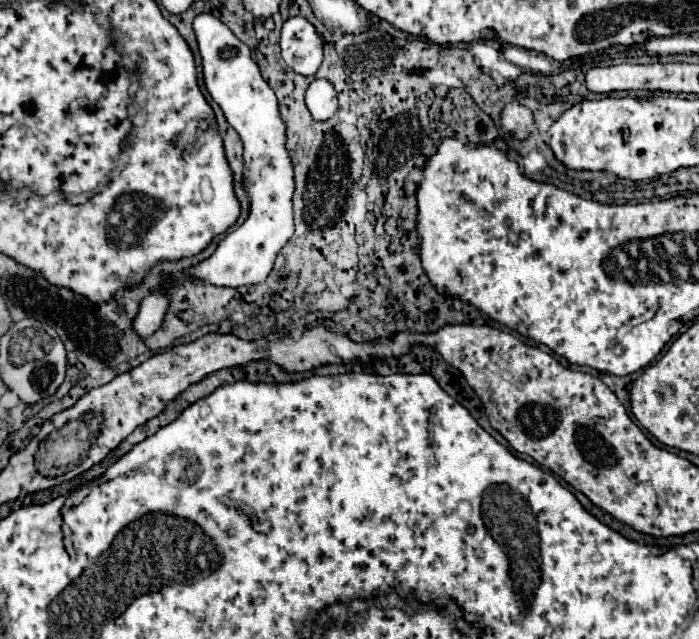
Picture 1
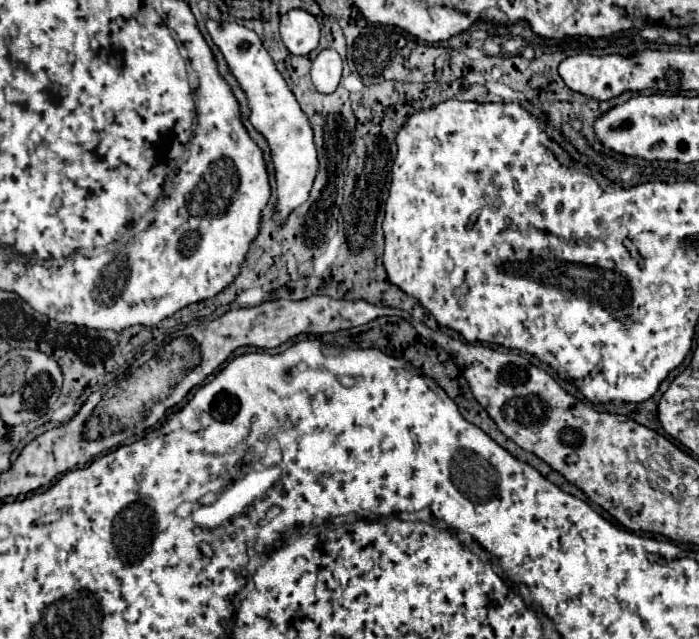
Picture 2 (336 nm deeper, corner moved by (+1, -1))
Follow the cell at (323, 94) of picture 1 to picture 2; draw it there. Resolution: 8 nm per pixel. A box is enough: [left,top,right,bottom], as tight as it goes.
[310,49,342,93]

